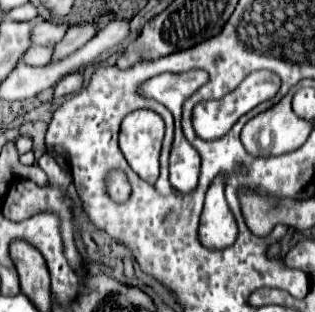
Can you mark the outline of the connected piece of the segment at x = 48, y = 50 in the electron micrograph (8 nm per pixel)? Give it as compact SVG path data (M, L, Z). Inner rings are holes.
M33 45L33 47L27 49L23 61L27 65L47 65L47 63L51 63L51 57L53 57L53 47Z

